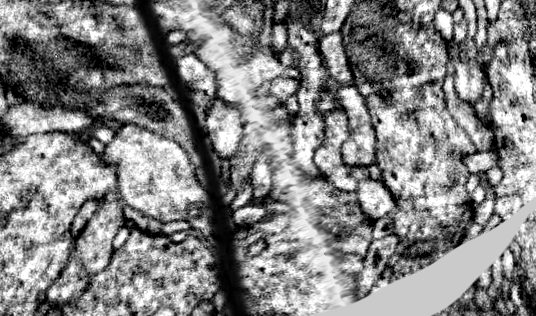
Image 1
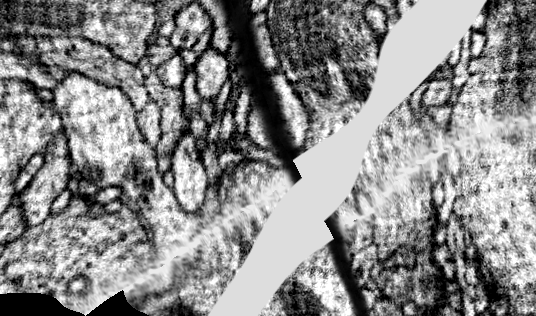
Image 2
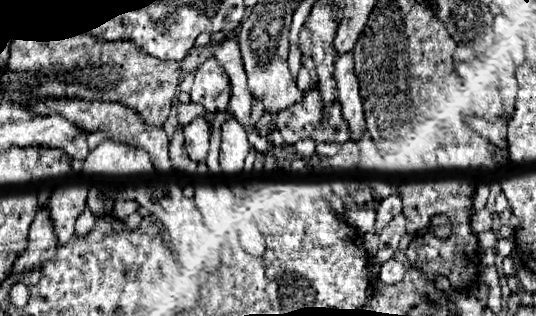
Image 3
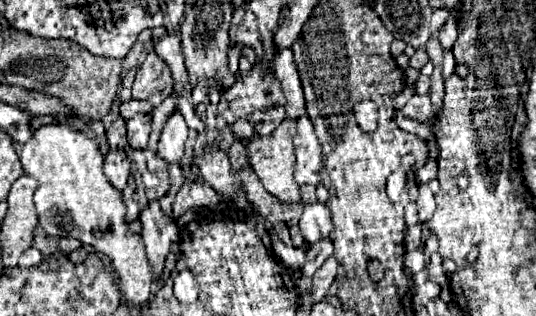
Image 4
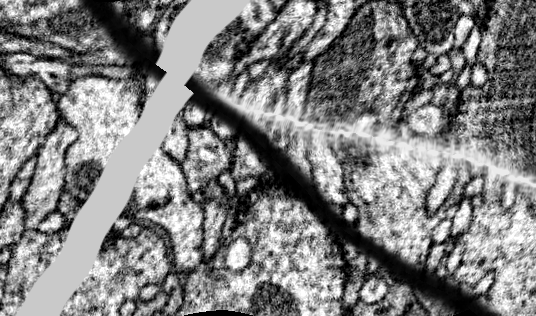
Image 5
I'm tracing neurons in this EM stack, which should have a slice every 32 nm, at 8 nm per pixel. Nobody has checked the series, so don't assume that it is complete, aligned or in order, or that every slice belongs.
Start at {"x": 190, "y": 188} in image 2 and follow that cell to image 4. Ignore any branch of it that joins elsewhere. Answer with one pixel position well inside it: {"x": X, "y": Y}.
{"x": 158, "y": 231}

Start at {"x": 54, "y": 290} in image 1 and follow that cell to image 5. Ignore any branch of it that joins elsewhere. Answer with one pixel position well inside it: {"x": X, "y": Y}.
{"x": 11, "y": 225}

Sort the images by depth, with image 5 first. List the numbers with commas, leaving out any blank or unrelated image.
5, 4, 3, 2, 1

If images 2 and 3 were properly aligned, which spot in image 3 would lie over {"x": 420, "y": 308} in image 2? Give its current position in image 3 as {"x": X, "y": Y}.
{"x": 452, "y": 280}

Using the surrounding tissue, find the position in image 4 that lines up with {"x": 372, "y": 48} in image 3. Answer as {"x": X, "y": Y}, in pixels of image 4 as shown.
{"x": 311, "y": 41}

